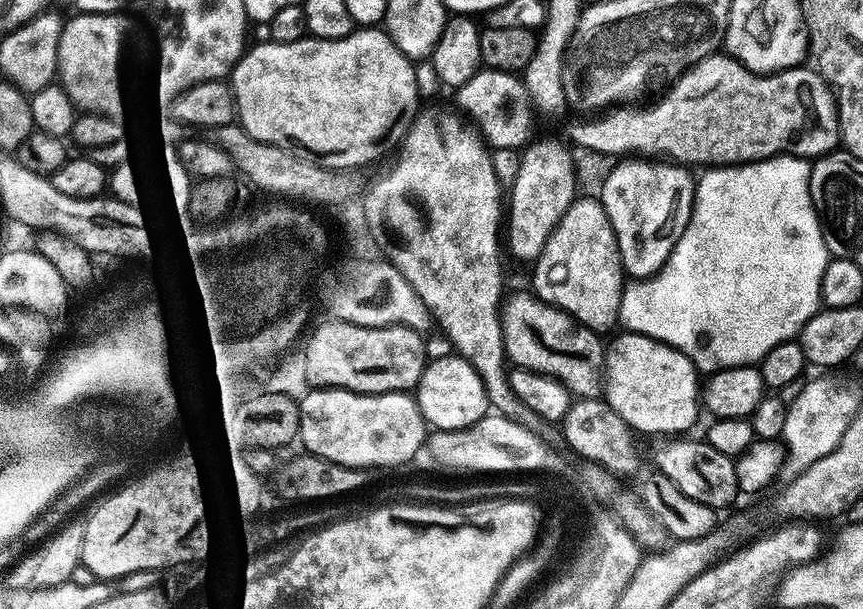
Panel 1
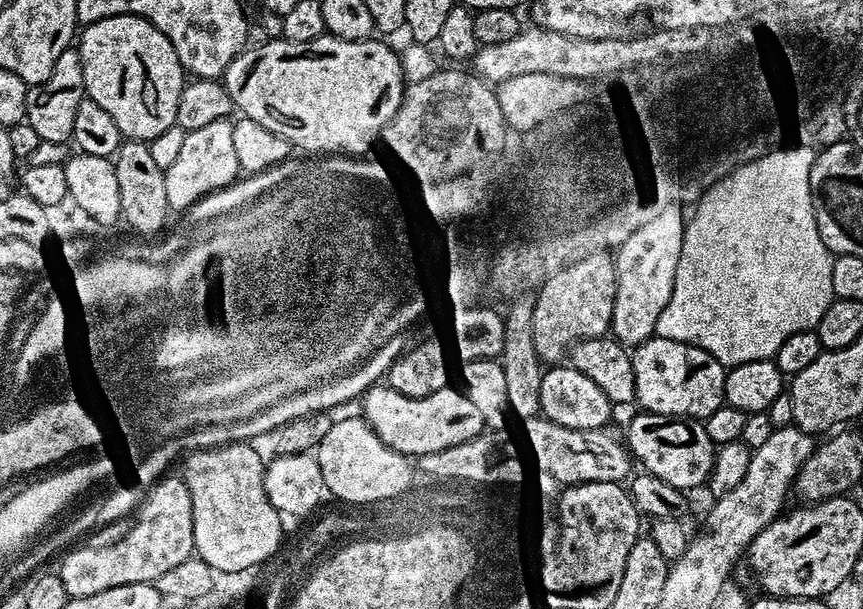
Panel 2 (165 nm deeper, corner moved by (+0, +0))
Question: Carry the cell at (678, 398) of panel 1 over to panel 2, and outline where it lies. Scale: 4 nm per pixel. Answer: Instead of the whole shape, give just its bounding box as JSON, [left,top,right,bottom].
[631,335,726,422]

